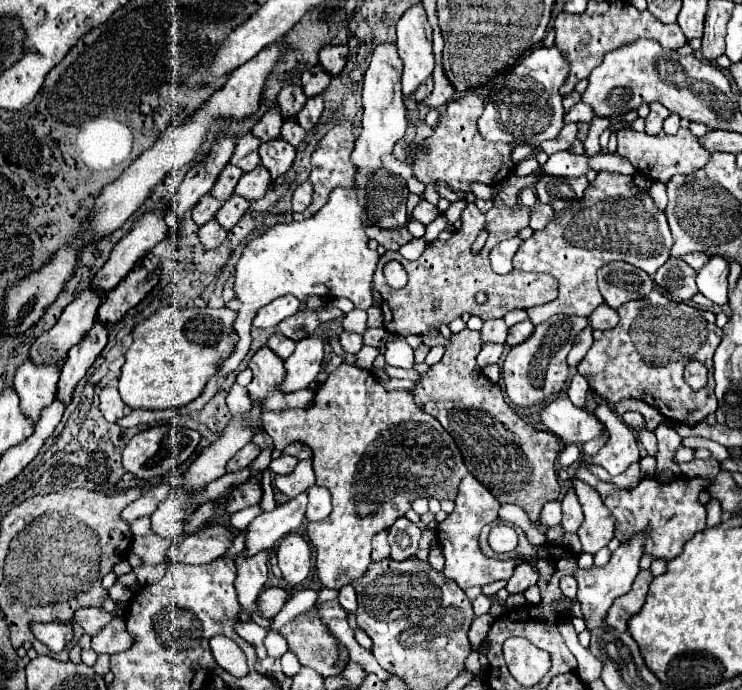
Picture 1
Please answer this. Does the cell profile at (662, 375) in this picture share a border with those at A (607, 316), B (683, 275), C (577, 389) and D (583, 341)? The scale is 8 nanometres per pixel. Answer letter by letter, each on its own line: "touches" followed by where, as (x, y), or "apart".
A: touches (610, 328)
B: touches (670, 298)
C: touches (587, 377)
D: touches (588, 350)

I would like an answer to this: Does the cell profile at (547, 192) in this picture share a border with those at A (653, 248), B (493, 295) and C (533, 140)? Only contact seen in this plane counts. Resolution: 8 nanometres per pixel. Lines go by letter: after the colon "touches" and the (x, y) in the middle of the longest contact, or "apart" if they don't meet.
A: touches (576, 202)
B: touches (538, 179)
C: apart

